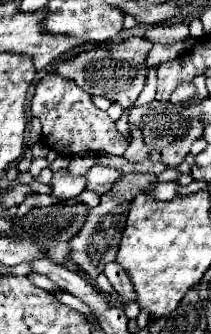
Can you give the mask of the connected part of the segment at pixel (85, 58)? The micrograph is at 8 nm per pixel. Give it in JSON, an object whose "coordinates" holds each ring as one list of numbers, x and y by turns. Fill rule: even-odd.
{"coordinates":[[128,37,108,49,90,49,84,51,80,55,76,55,74,59,62,61,56,71,62,77,72,79,78,87,82,87,86,93,90,95,102,95,118,105,122,105,124,109,132,107,138,99,138,95,142,93,144,85,146,85,146,57,152,49,152,41,144,39,144,37]]}

